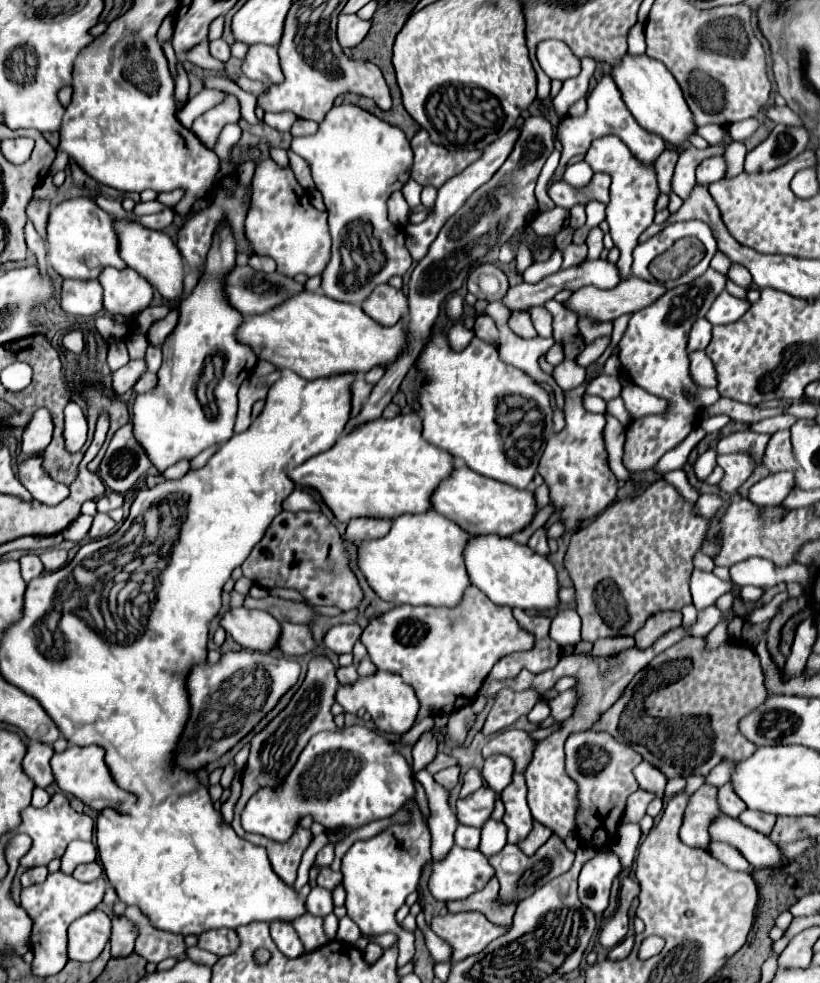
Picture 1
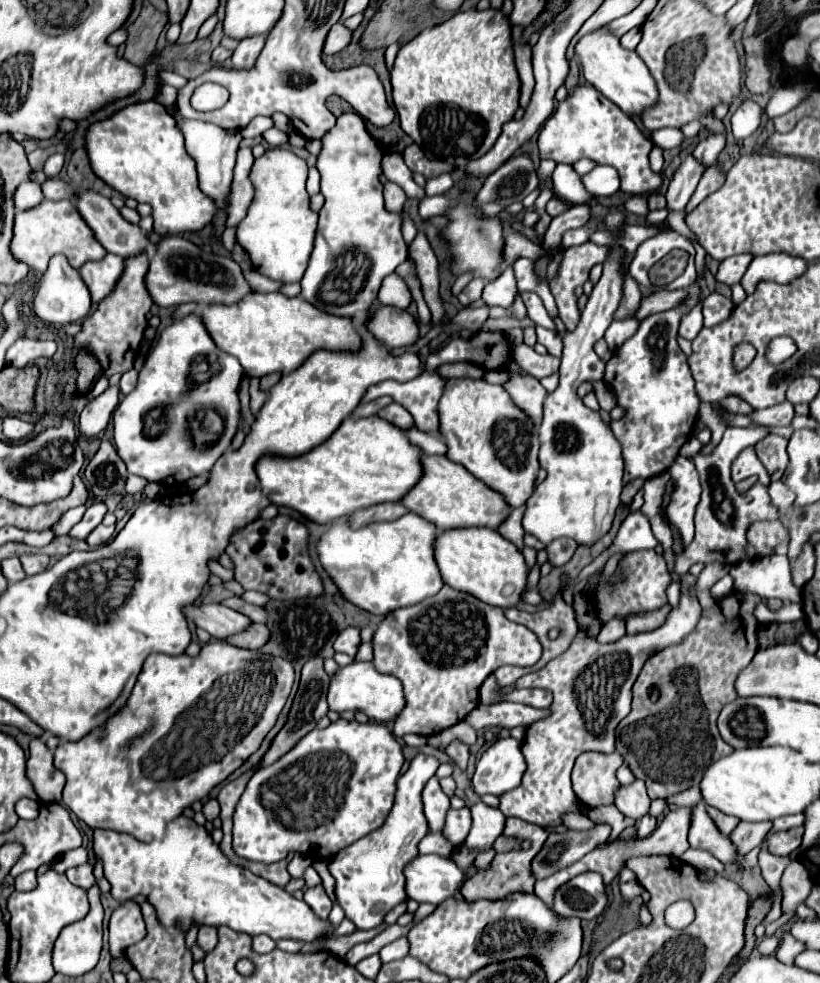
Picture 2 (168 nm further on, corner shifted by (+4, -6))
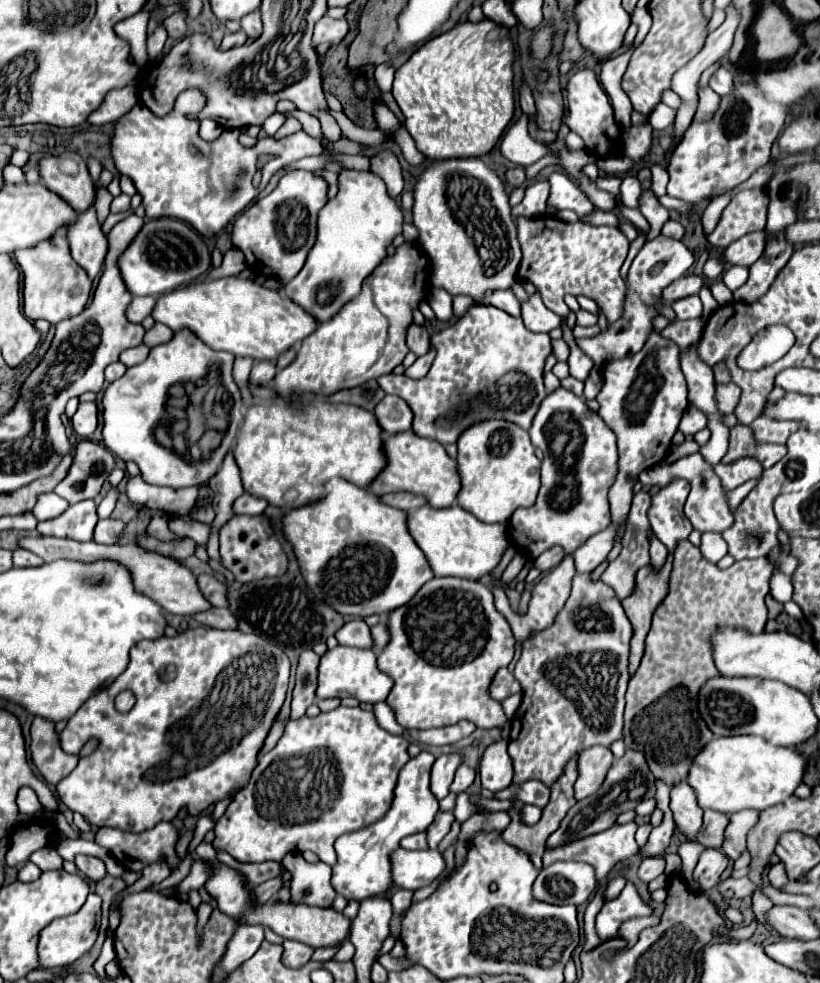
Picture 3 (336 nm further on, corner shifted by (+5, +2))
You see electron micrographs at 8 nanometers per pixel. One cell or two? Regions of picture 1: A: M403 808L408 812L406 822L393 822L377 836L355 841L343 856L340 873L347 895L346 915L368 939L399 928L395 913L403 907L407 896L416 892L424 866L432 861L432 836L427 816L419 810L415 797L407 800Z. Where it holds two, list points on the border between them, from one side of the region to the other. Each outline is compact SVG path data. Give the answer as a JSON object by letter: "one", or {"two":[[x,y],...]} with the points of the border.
{"A":"one"}

